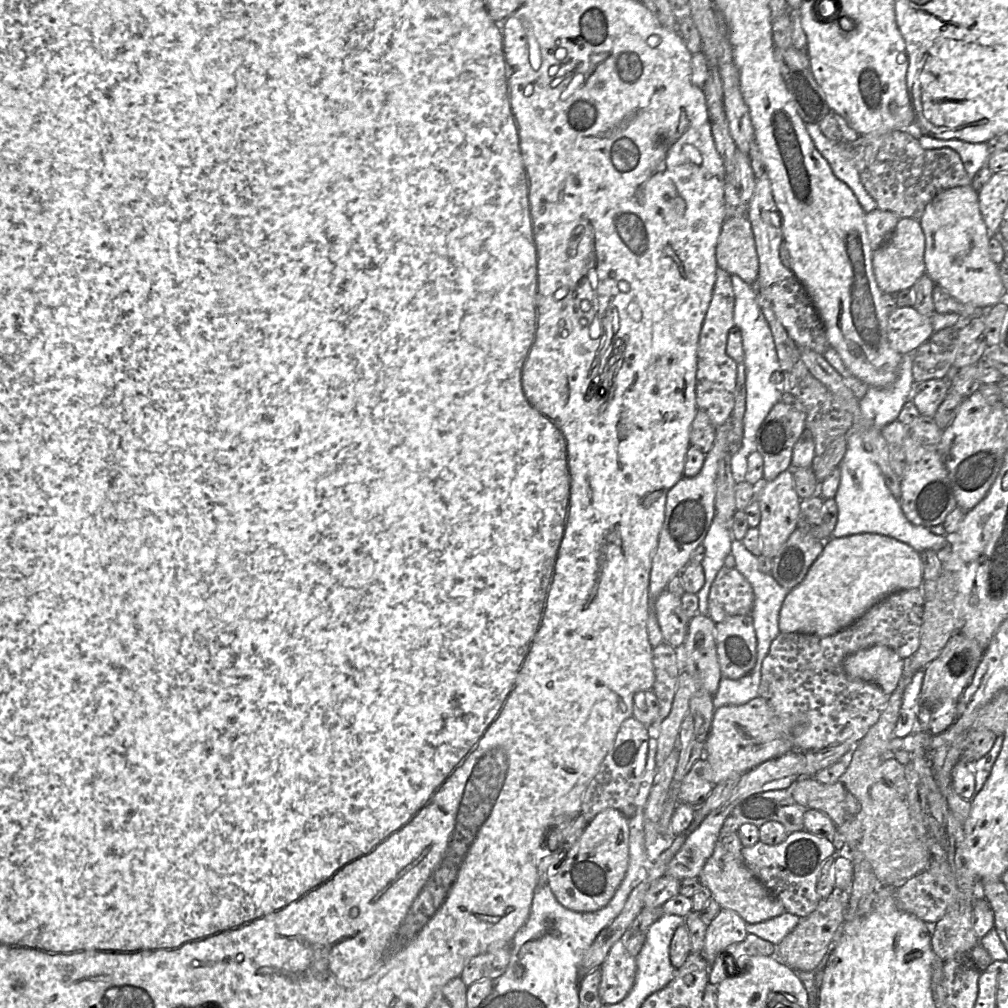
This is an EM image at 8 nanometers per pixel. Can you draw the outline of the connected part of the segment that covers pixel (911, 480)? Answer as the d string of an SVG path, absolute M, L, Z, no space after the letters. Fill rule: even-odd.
M894 421L883 427L881 435L891 448L901 448L906 456L906 469L900 480L900 508L909 522L929 528L942 524L946 516L957 506L947 470L936 449L927 449L916 442L909 433L909 426Z

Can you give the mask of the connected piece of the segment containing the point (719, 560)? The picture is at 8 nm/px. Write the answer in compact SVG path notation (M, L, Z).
M715 514L708 533L702 542L705 548L705 556L701 565L704 570L705 583L697 593L699 614L709 616L708 597L710 588L716 575L724 566L725 558L731 553L733 540L730 527Z

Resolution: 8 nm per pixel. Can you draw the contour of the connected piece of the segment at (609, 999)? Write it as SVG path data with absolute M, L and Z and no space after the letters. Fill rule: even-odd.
M622 939L610 949L601 969L599 996L604 1005L622 1001L635 982L636 957L631 956Z

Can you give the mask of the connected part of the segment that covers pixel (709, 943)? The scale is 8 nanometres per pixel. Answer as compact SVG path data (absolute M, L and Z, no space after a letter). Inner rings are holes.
M721 909L708 924L702 955L709 967L717 955L736 943L742 942L746 935L746 922L734 910Z

